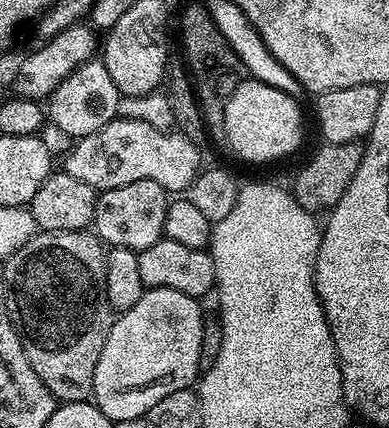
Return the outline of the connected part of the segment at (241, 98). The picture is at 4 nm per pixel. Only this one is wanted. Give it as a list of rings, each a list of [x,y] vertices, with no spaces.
[[[244,78],[225,105],[226,146],[247,163],[271,163],[293,154],[303,143],[303,115],[298,106],[297,100],[281,89],[271,88],[255,78]]]

